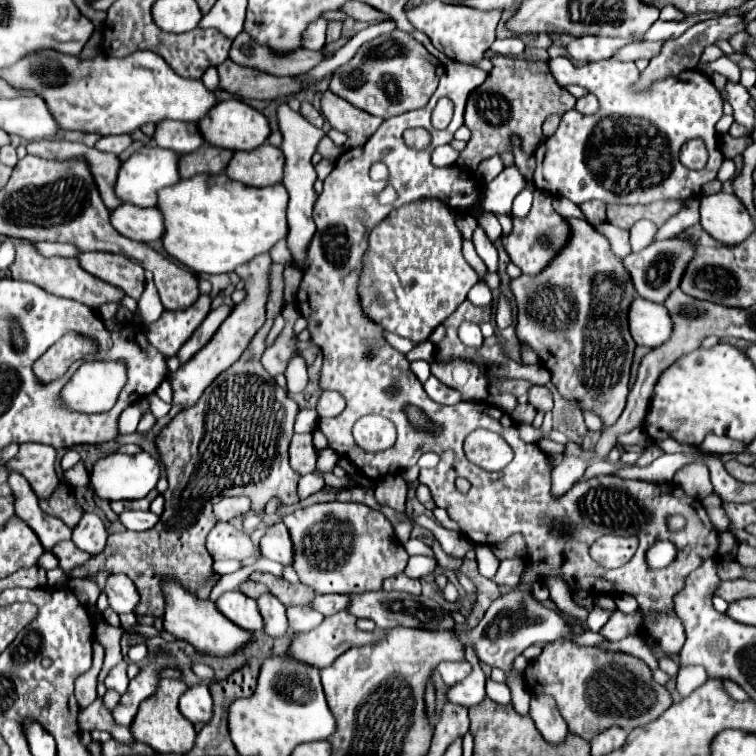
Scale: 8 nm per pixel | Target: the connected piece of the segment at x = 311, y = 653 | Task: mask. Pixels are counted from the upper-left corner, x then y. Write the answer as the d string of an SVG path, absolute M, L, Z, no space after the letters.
M342 610L342 612L336 612L332 616L326 616L322 620L322 624L316 626L314 630L296 634L294 640L290 642L290 648L286 650L286 656L288 658L294 658L296 662L302 662L302 664L308 664L312 668L322 670L322 668L330 666L348 648L362 646L362 644L372 644L372 642L376 642L382 636L384 636L384 630L378 630L378 628L374 632L360 632L356 628L356 616L352 616L348 610Z

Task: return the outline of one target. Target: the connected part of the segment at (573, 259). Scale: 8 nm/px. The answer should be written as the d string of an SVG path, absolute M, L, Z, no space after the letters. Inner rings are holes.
M568 218L572 236L566 248L552 260L552 264L540 272L536 278L522 274L512 280L512 292L520 306L518 312L518 340L526 340L540 356L542 364L550 370L552 382L560 390L562 396L578 402L580 408L594 410L604 426L612 426L626 408L628 398L628 382L630 382L630 366L636 350L636 342L630 336L628 328L628 308L636 298L636 290L628 270L624 268L624 260L616 256L610 248L606 236L592 230L586 220ZM612 306L620 308L620 314L614 316L612 324Z

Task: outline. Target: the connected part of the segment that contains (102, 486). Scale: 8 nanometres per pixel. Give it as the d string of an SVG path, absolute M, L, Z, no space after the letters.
M148 452L136 454L136 456L114 454L94 464L94 470L90 474L90 486L100 498L110 500L110 502L112 500L136 500L136 498L144 498L150 490L154 490L160 476L162 476L162 462Z

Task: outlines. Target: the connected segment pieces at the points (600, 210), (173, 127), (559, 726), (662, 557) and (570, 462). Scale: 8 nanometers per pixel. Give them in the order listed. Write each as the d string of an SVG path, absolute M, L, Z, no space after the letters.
M590 200L590 202L580 204L580 210L584 212L586 220L592 222L592 224L602 224L602 222L606 222L606 204L604 204L604 202Z
M162 120L156 126L154 132L154 142L160 148L168 148L180 156L196 152L202 144L204 138L200 136L200 130L196 124L184 124L176 120Z
M534 696L530 702L530 716L550 744L562 744L568 736L568 726L560 716L552 696Z
M660 540L646 552L646 564L652 570L662 570L676 560L676 554L678 554L678 548L672 542Z
M564 456L562 462L552 472L552 486L554 486L552 490L558 492L558 494L566 492L566 488L572 486L574 480L578 480L584 474L586 468L588 468L588 464L586 464L584 458L580 458L580 456Z

